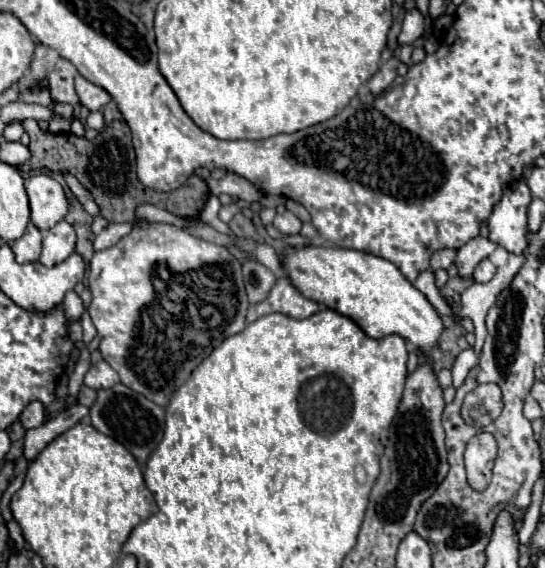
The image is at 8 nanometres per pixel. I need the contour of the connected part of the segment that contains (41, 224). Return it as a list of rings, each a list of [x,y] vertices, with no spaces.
[[[34,175],[26,179],[26,193],[30,199],[32,223],[40,231],[54,227],[68,213],[68,201],[62,185],[48,175]]]

